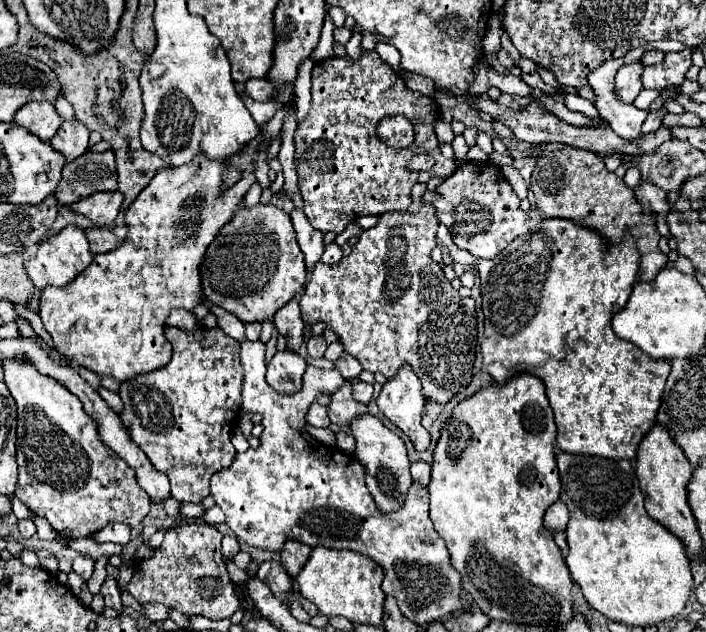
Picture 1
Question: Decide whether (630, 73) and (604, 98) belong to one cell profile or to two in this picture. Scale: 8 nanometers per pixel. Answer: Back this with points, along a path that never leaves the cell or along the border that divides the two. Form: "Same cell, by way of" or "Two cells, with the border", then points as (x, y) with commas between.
Two cells, with the border (633, 104), (625, 104), (619, 98), (619, 95), (616, 95), (614, 79), (617, 75), (617, 70), (621, 66), (642, 59)

